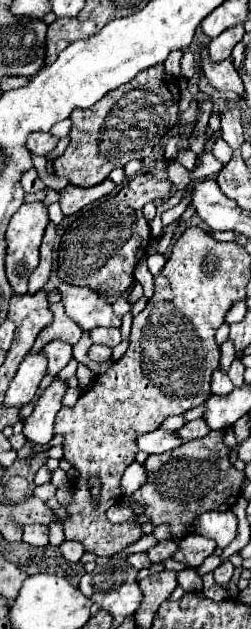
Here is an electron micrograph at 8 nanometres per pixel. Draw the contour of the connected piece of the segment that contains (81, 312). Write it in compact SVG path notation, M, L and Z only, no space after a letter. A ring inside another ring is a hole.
M62 283L58 287L62 293L62 303L66 305L66 315L74 319L84 331L94 327L120 327L122 317L114 315L112 305L104 295L90 291L90 287L74 287Z

